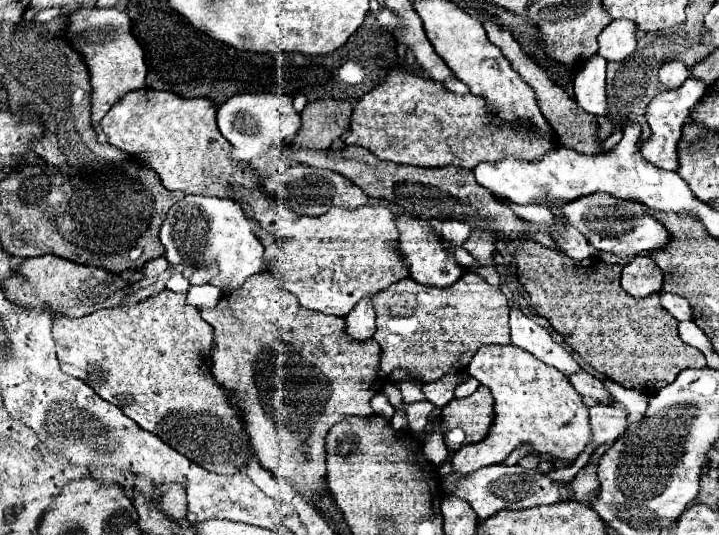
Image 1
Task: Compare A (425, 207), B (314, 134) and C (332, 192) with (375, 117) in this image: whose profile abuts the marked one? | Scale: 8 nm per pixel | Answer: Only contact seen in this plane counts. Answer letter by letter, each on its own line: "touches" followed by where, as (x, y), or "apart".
A: touches (405, 164)
B: touches (349, 122)
C: apart

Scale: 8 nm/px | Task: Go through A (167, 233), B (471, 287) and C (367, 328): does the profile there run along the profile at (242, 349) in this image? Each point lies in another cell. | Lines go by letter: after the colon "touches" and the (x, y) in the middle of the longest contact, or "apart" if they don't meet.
A: touches (244, 282)
B: touches (379, 358)
C: touches (351, 336)

